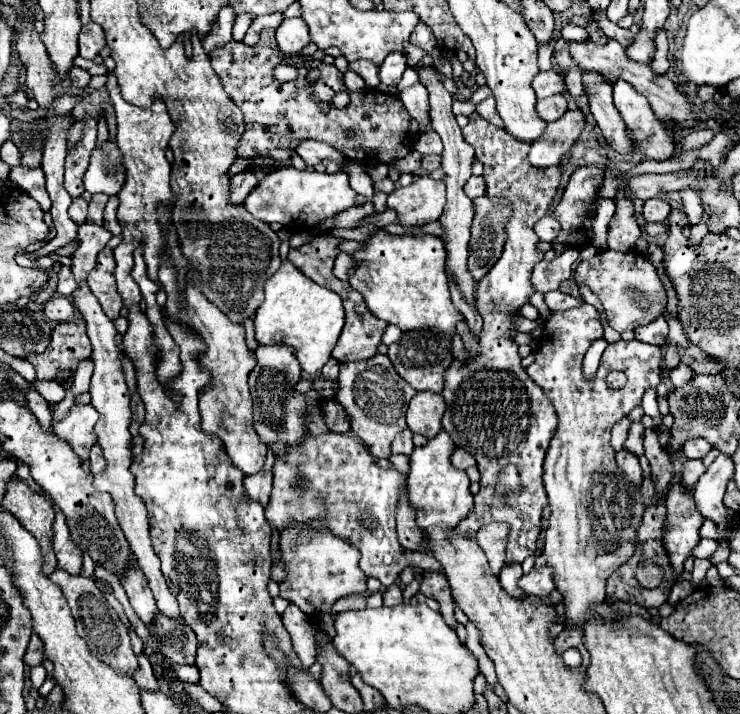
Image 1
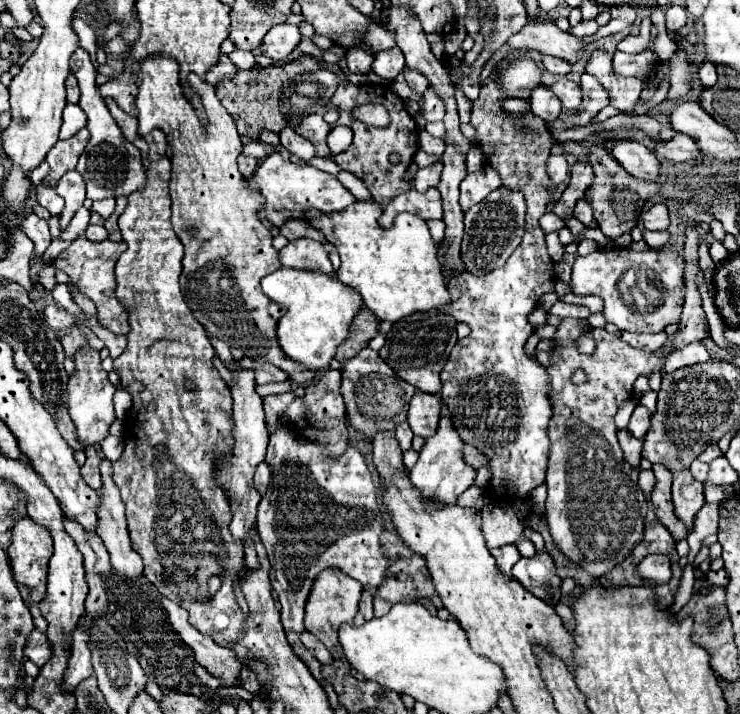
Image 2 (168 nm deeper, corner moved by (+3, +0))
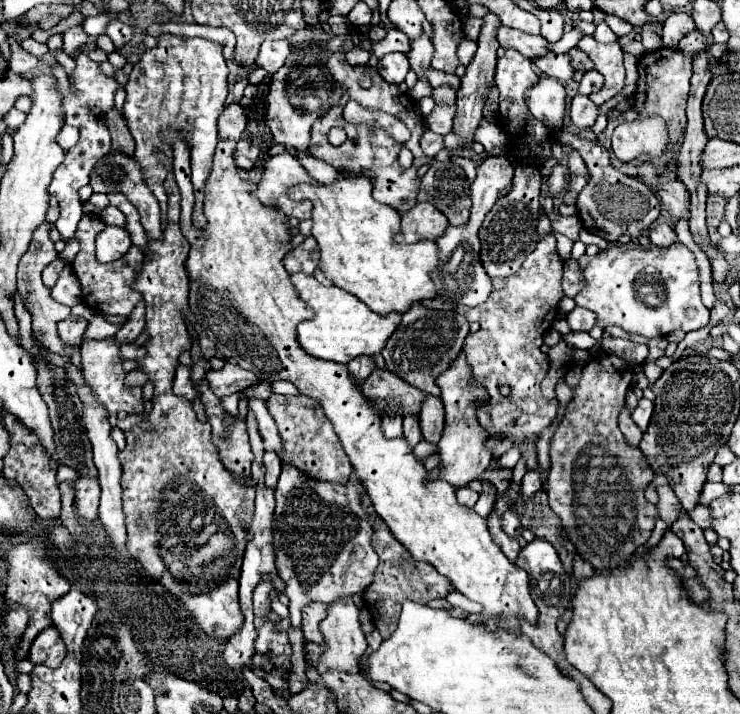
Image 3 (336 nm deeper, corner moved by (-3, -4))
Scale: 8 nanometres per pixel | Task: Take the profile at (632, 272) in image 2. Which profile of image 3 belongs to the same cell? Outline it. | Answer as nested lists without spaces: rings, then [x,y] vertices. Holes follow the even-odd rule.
[[[675,242],[671,248],[625,248],[613,246],[609,250],[601,250],[589,266],[583,270],[585,274],[585,288],[575,296],[575,304],[583,306],[597,314],[597,326],[619,326],[625,332],[641,334],[647,338],[667,336],[673,330],[693,332],[701,330],[709,324],[709,310],[703,306],[699,296],[699,270],[693,252]]]

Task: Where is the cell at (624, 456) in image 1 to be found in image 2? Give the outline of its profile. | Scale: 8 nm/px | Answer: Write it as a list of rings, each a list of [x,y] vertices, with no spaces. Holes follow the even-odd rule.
[[[619,430],[617,438],[619,438],[619,446],[621,446],[621,450],[623,450],[623,458],[625,458],[625,462],[629,462],[633,468],[639,468],[643,440],[637,440],[637,438],[629,436],[627,430]]]

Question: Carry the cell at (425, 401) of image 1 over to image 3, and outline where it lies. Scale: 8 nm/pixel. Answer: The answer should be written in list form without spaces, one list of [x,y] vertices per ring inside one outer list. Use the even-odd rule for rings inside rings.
[[[431,394],[425,396],[419,412],[419,420],[421,420],[423,438],[431,444],[437,444],[445,430],[445,408],[439,396],[431,396]]]

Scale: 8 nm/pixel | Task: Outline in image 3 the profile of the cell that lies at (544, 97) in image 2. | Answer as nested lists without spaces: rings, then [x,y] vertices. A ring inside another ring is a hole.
[[[541,76],[537,84],[533,84],[525,92],[525,100],[529,106],[529,112],[541,120],[549,132],[557,132],[563,126],[565,116],[565,88],[547,76]]]

